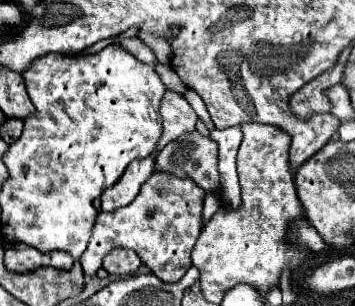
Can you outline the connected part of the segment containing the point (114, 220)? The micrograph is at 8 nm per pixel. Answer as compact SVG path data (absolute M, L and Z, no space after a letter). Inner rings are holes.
M154 173L140 189L138 197L116 211L98 213L94 223L92 239L80 257L82 269L86 275L96 275L102 267L104 257L118 247L134 249L144 253L144 265L156 273L162 281L176 283L190 269L190 251L202 229L202 209L204 209L206 191L200 189L192 179L178 179L168 173Z

